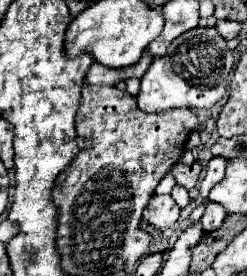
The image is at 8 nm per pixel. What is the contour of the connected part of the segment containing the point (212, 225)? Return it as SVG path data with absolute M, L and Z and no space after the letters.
M208 202L208 208L202 216L202 226L204 226L206 232L214 232L222 226L224 218L226 218L226 210L216 202Z

